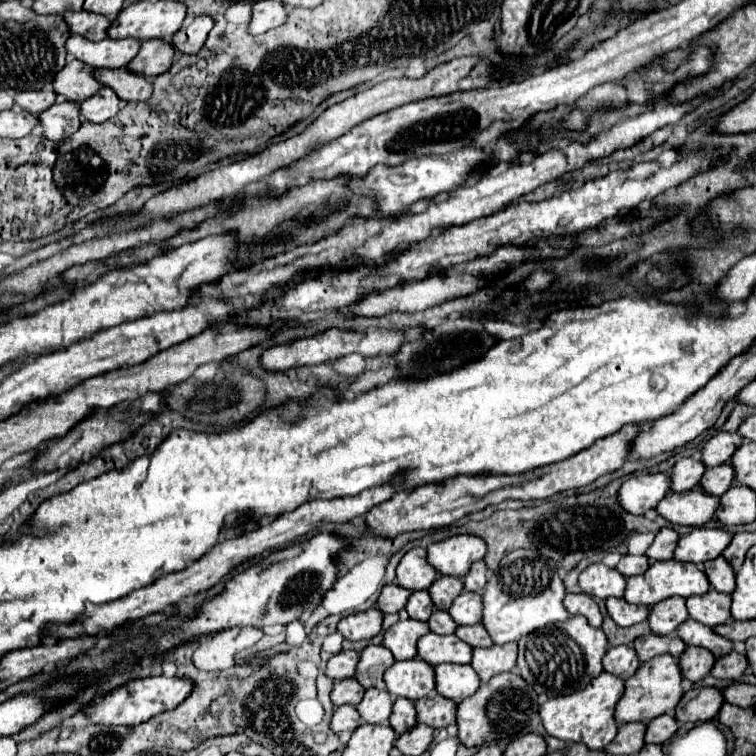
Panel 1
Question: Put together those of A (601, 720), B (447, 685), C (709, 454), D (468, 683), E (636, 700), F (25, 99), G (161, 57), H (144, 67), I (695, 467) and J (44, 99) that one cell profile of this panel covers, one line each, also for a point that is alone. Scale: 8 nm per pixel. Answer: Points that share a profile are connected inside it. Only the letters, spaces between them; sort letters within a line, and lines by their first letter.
A
B D
C
E
F J
G H
I

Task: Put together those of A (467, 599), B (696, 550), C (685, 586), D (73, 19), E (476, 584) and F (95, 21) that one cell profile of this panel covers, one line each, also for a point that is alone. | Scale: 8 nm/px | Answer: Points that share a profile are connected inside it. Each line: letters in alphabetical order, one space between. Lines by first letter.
A
B
C
D F
E

